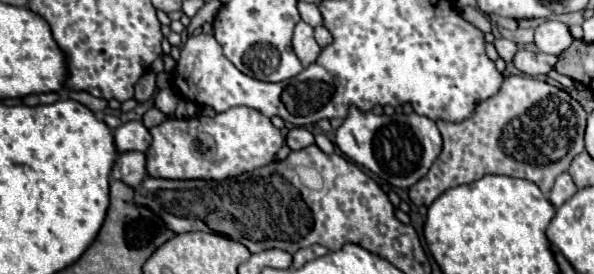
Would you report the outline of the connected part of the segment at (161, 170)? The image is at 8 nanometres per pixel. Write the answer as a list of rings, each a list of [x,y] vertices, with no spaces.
[[[232,107],[214,117],[168,119],[150,129],[152,145],[146,151],[146,171],[164,179],[228,179],[240,173],[264,167],[274,161],[276,151],[284,145],[282,133],[266,115],[248,107]]]

